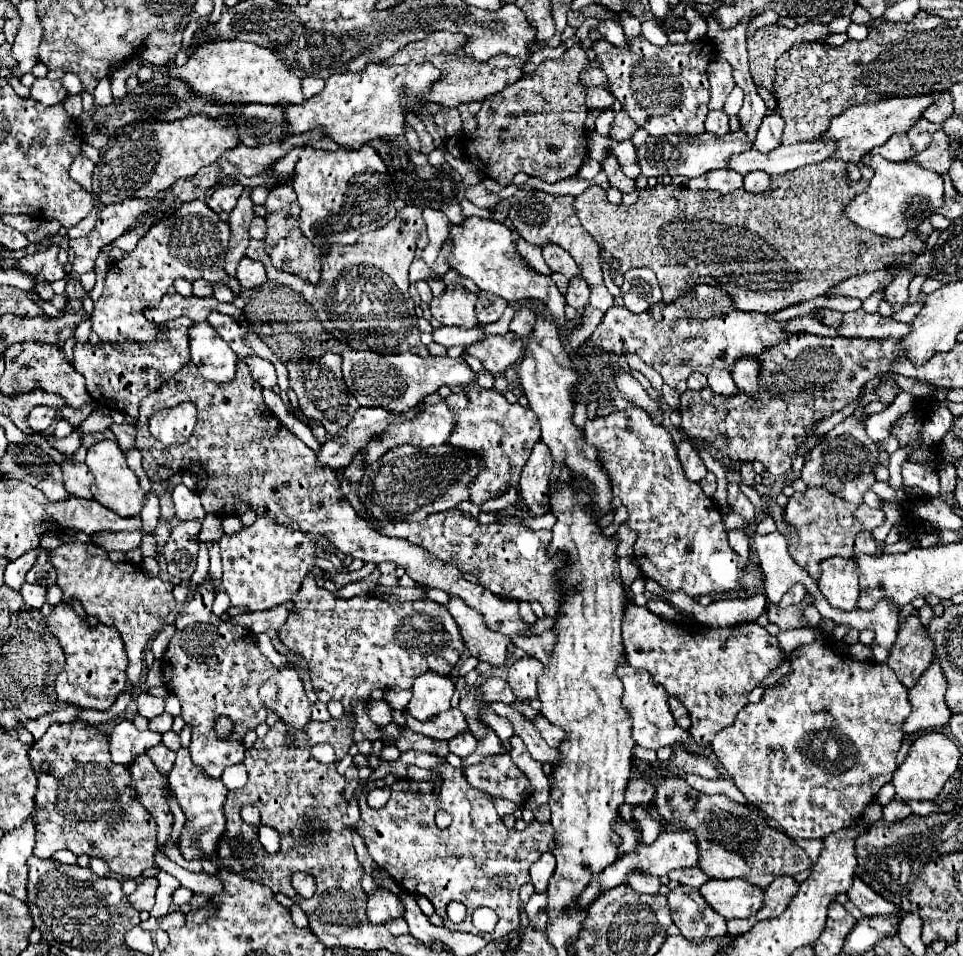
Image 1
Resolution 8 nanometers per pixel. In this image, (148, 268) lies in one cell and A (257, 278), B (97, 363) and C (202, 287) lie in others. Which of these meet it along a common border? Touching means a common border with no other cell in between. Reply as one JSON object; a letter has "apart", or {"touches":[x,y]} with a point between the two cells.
{"A":{"touches":[239,282]},"B":{"touches":[133,342]},"C":{"touches":[203,278]}}

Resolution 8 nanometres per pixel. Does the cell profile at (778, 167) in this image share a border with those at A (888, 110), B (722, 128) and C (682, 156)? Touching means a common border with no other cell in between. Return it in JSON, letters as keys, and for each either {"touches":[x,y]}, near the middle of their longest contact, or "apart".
{"A":{"touches":[830,139]},"B":"apart","C":{"touches":[738,154]}}

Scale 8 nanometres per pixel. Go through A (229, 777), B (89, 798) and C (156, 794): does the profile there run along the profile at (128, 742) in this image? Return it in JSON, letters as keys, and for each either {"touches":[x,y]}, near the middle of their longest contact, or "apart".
{"A":"apart","B":{"touches":[109,755]},"C":{"touches":[135,758]}}

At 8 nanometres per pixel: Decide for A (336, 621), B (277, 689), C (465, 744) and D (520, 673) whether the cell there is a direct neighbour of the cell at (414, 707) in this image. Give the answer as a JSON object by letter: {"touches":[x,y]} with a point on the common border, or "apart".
{"A":{"touches":[424,672]},"B":"apart","C":"apart","D":"apart"}

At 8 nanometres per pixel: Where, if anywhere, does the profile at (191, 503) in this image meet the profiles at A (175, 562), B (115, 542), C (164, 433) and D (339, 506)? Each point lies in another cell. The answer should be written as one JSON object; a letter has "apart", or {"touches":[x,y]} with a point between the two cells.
{"A":{"touches":[192,519]},"B":"apart","C":"apart","D":{"touches":[200,501]}}

